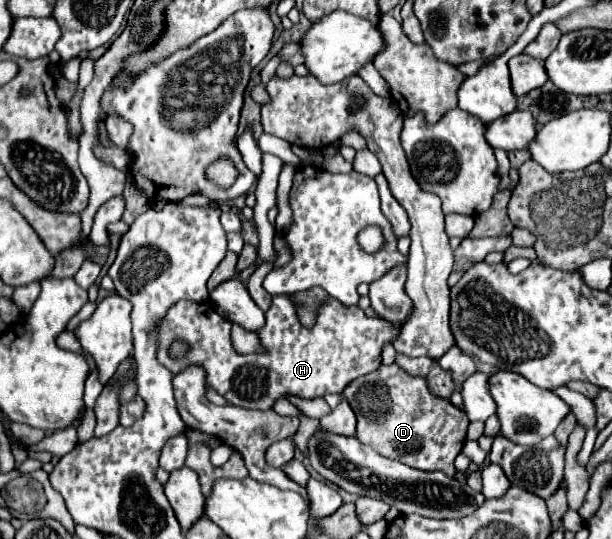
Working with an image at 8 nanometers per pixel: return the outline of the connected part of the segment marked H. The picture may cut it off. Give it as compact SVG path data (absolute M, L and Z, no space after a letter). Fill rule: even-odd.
M289 294L287 296L275 296L275 300L271 302L271 308L265 312L265 324L257 332L259 342L263 344L265 352L261 352L261 354L237 354L233 344L231 344L231 338L229 338L229 320L219 316L209 302L197 304L197 302L181 300L167 312L167 316L163 318L163 322L159 326L157 358L173 374L181 372L187 364L199 364L207 372L207 384L213 386L225 398L237 398L237 406L243 406L247 410L273 410L273 406L279 398L287 398L287 396L323 398L325 394L343 392L343 388L351 380L355 380L363 374L369 374L369 372L373 372L375 368L381 366L383 342L395 340L397 332L401 330L401 324L391 324L391 322L379 320L379 318L367 318L365 312L359 306L345 308L345 304L339 304L339 300L335 300L331 296L325 298L319 304L317 322L311 328L307 328L299 322L297 310L299 310L299 306L291 300ZM175 338L183 338L183 340L189 342L187 356L173 358L171 354L167 354L167 340L175 342Z

